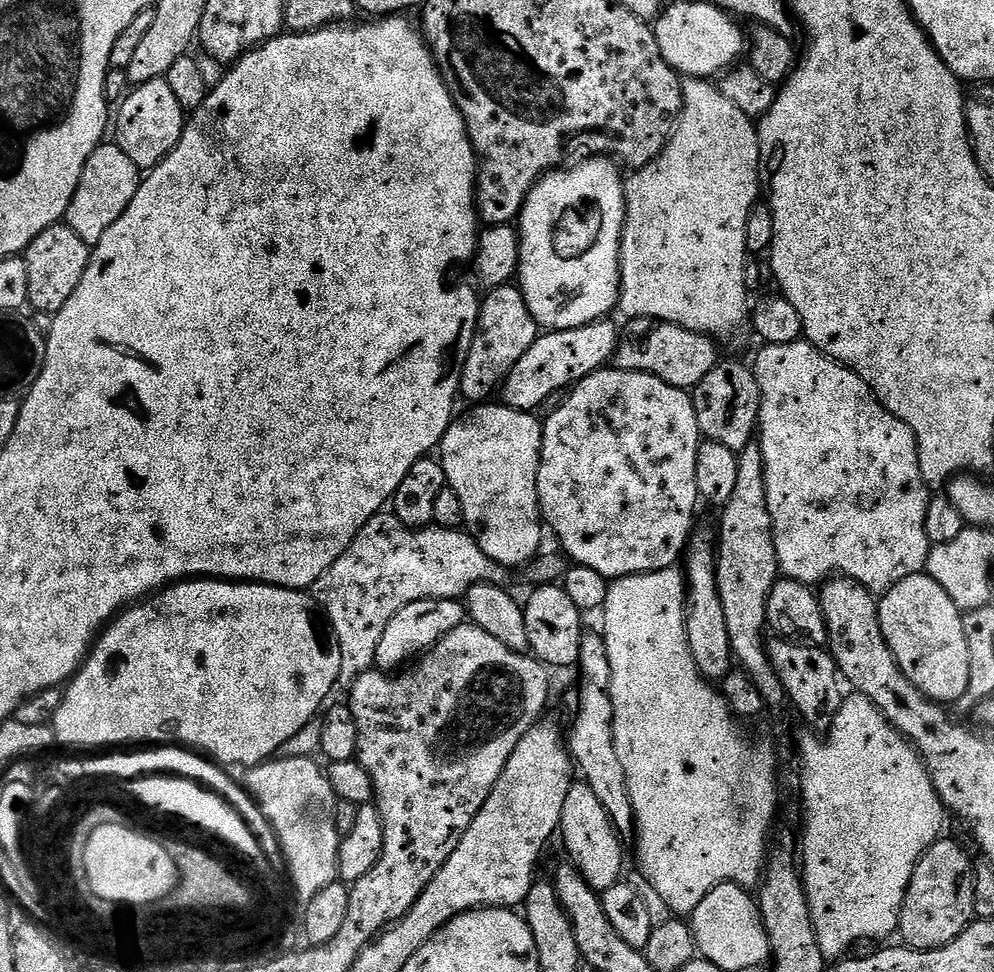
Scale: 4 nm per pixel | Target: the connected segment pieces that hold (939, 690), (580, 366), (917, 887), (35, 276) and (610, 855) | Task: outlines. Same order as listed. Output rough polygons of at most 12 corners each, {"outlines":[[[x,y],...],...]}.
{"outlines":[[[926,574],[878,600],[882,634],[926,700],[970,681],[964,617]],[[605,318],[545,331],[504,379],[503,403],[535,413],[615,357]],[[941,838],[922,854],[898,936],[938,950],[976,916],[972,860]],[[66,222],[22,254],[28,303],[55,314],[78,290],[90,255]],[[594,790],[566,794],[558,834],[595,892],[621,881],[623,843]]]}

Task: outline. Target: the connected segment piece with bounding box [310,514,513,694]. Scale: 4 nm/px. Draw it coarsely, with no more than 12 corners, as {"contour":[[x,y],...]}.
{"contour":[[370,518],[310,589],[342,654],[373,671],[398,610],[508,586],[467,531]]}

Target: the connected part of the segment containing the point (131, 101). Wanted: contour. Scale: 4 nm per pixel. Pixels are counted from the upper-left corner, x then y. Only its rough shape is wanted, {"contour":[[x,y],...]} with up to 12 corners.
{"contour":[[167,79],[135,85],[114,142],[136,168],[178,146],[186,113]]}

